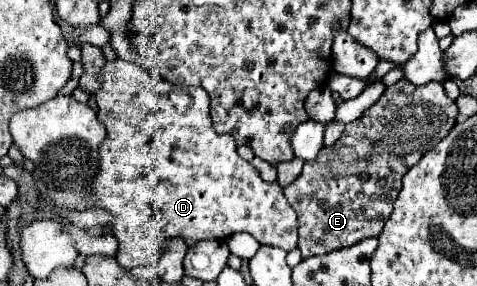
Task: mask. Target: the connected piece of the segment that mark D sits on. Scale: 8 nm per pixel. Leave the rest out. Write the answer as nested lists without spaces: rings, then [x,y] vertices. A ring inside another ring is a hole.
[[[121,59],[115,61],[107,61],[99,73],[99,89],[95,91],[95,103],[97,103],[97,119],[105,125],[107,129],[107,139],[101,145],[101,167],[99,167],[99,175],[93,183],[93,197],[95,197],[95,207],[103,207],[113,215],[113,235],[119,241],[119,249],[117,249],[117,263],[123,265],[125,269],[133,269],[139,265],[157,265],[163,247],[165,247],[165,239],[167,237],[183,237],[191,243],[197,243],[199,239],[227,239],[229,235],[237,233],[237,231],[247,231],[251,233],[261,245],[271,245],[271,247],[281,247],[285,251],[291,251],[297,247],[297,217],[293,207],[289,205],[289,201],[283,195],[283,187],[273,181],[273,183],[265,183],[259,173],[237,155],[237,143],[233,141],[231,135],[219,135],[213,129],[211,123],[211,115],[209,115],[209,95],[201,89],[201,87],[187,87],[187,85],[173,85],[173,83],[165,83],[163,79],[151,77],[147,75],[147,71],[143,71],[141,67],[137,67],[135,63],[127,63]]]

